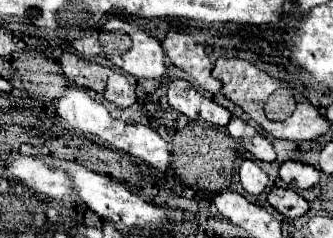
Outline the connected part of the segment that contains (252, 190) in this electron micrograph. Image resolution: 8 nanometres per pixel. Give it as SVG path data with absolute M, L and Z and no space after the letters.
M244 160L238 174L240 174L240 182L248 194L260 194L268 186L266 172L254 160Z

